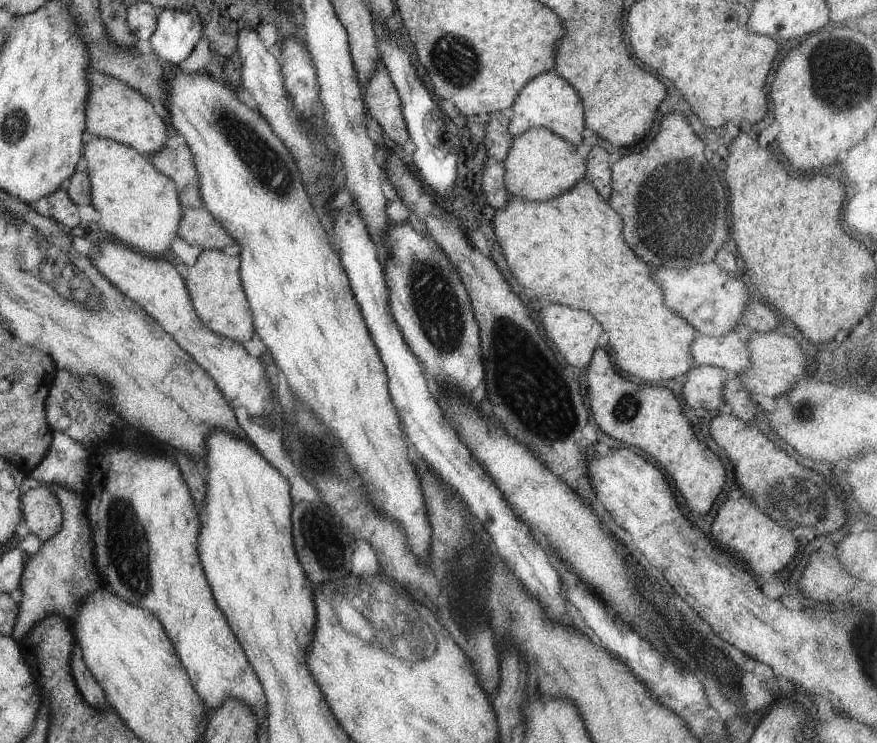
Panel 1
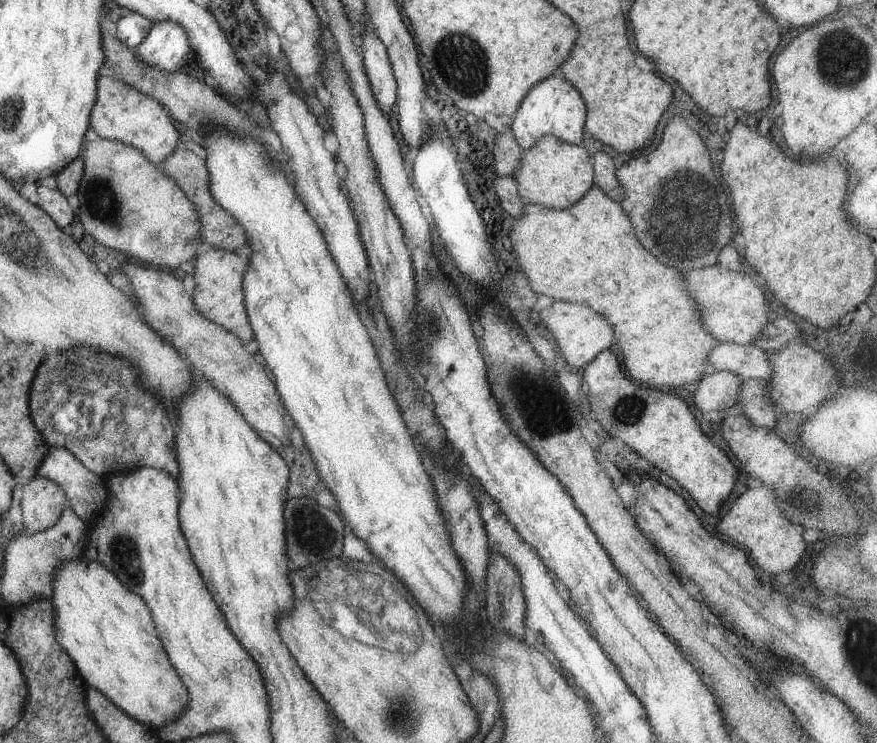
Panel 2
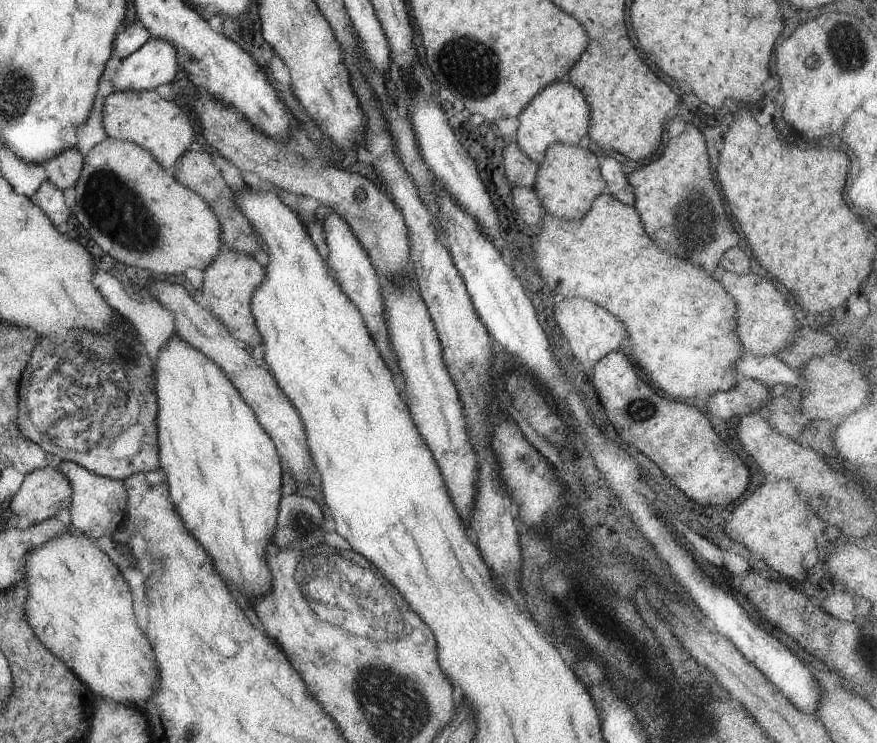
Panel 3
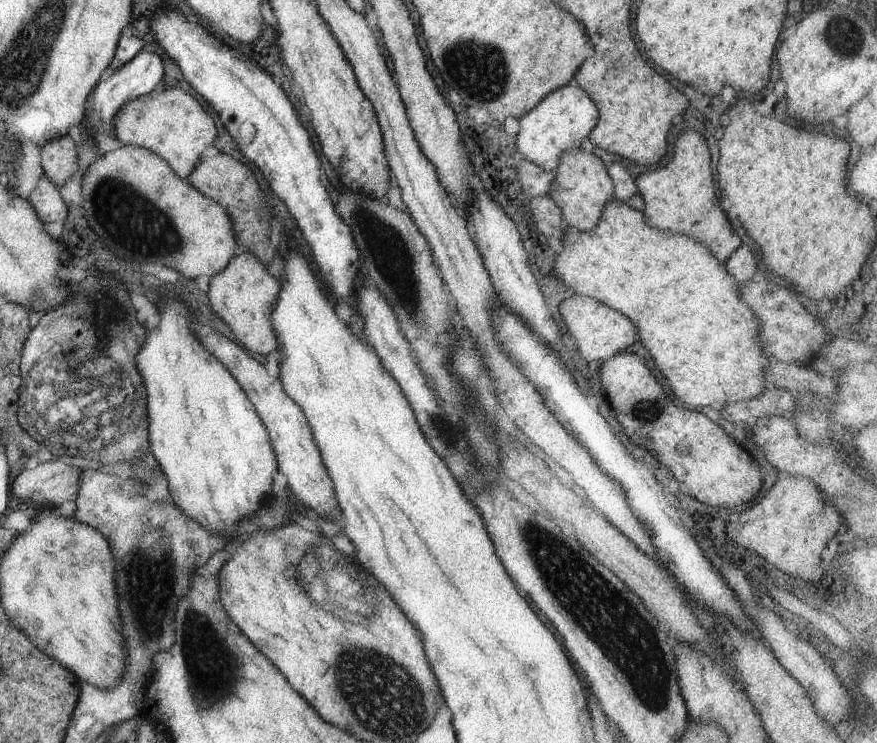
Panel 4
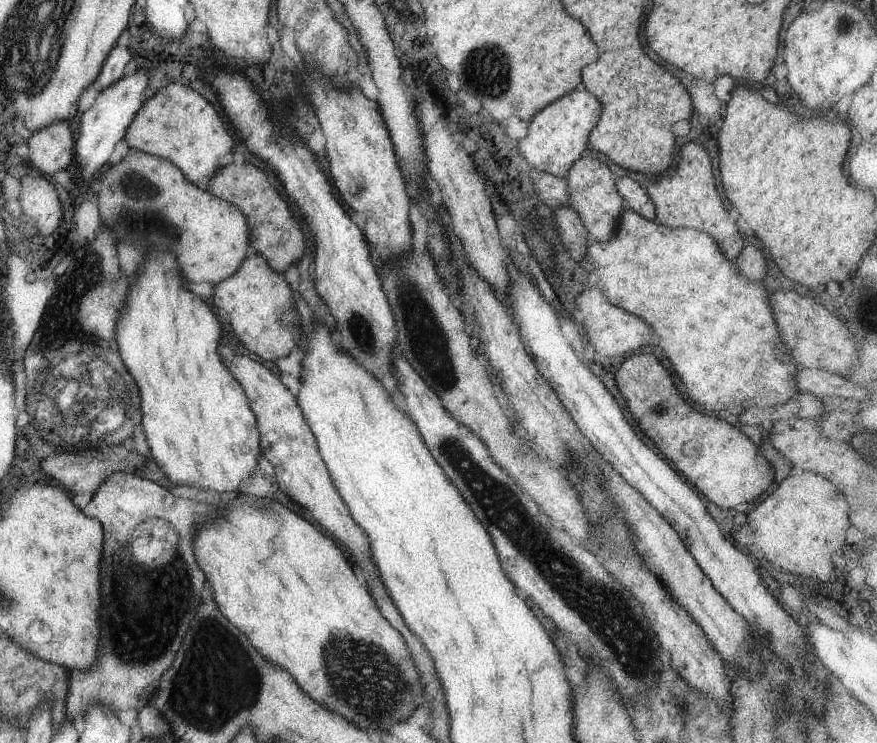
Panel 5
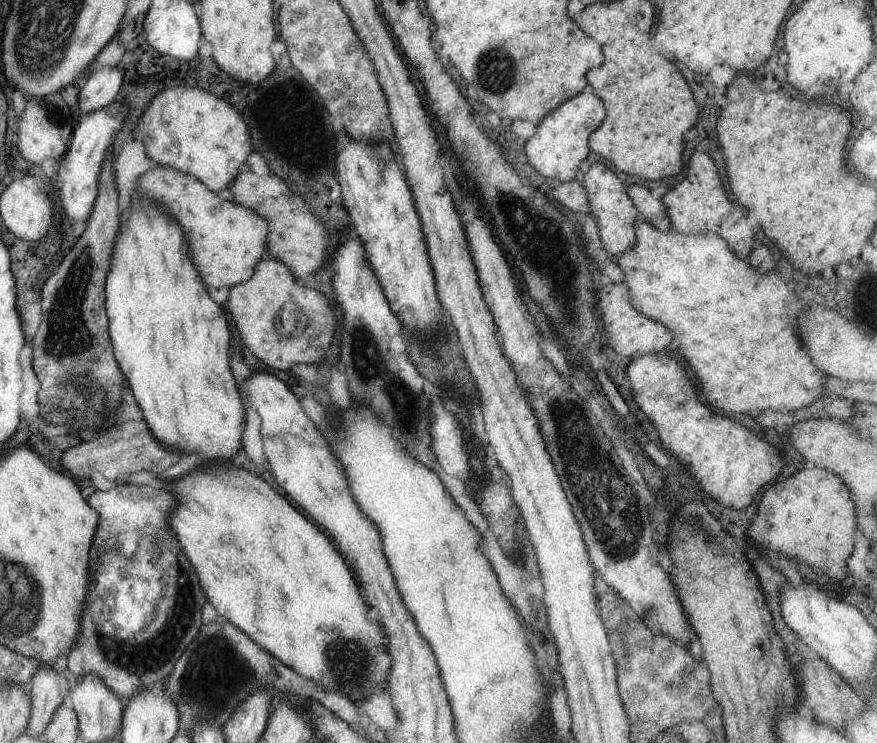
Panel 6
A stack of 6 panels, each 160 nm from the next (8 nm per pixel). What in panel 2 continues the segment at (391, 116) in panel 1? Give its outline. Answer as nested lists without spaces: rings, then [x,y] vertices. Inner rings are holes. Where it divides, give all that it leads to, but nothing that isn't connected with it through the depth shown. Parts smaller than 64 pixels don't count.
[[[369,22],[360,32],[362,32],[360,38],[362,39],[363,65],[372,94],[378,103],[378,108],[389,118],[394,104],[397,103],[397,82],[386,47],[371,30]]]

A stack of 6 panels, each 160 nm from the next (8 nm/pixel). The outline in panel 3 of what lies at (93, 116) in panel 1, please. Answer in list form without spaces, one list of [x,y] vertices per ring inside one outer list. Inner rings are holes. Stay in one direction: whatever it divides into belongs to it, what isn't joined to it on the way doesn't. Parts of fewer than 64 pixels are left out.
[[[155,90],[113,91],[104,98],[104,102],[102,124],[107,136],[141,146],[169,171],[199,135],[198,124],[185,106],[161,98]]]

